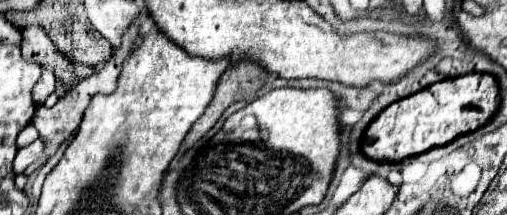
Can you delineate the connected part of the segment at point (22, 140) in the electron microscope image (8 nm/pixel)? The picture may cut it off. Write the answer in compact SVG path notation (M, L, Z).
M29 124L29 126L25 126L25 130L21 130L21 134L17 136L17 148L25 148L25 146L29 146L33 140L37 140L37 138L39 138L39 132L35 130L33 124Z

